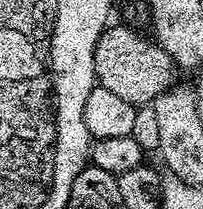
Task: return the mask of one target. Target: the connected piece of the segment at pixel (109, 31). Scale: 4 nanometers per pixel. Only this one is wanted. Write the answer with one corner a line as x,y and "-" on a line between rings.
111,24
97,40
93,54
96,83
121,96
121,100
129,100
129,104
136,108
152,105
155,98
167,93
176,81
175,62
159,47
158,42
147,38
142,38
127,26

